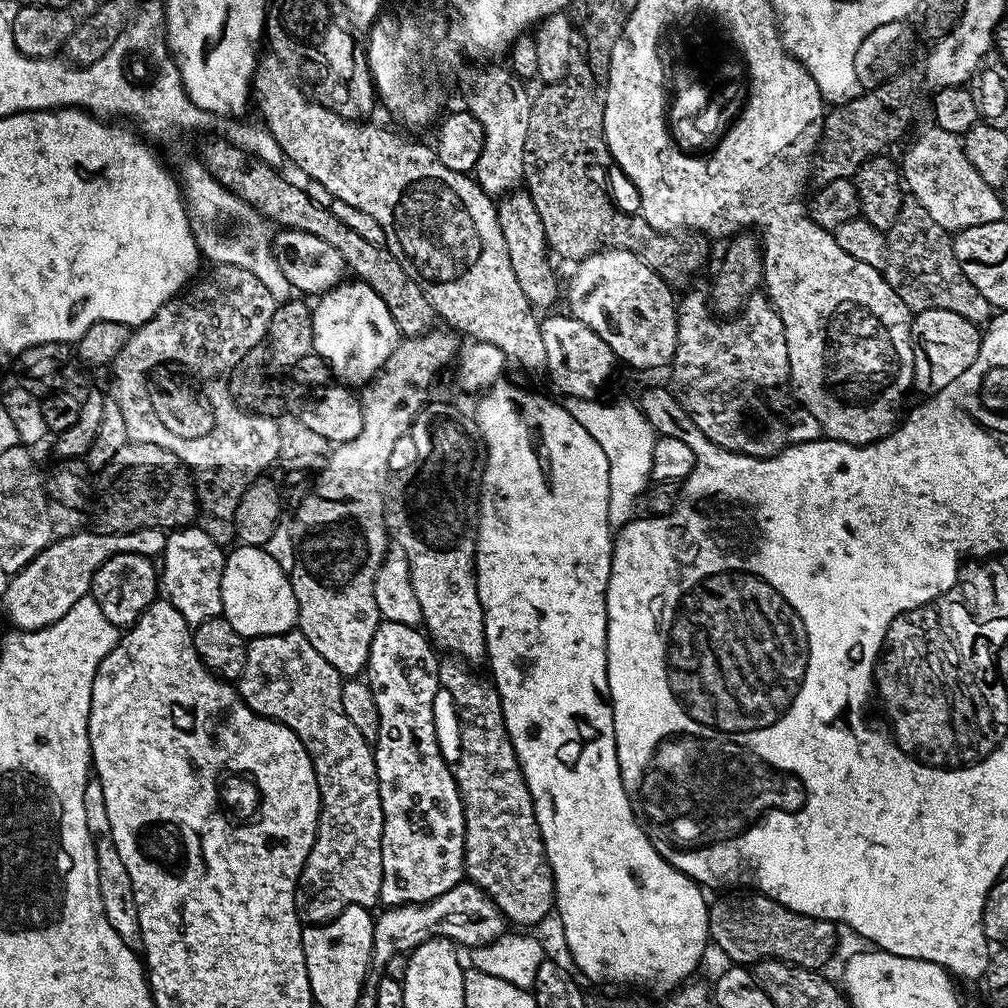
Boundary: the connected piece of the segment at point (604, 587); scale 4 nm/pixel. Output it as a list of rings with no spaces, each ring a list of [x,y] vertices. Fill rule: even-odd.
[[[501,383],[493,387],[487,394],[481,395],[480,412],[478,411],[478,423],[480,426],[480,439],[484,442],[484,481],[480,487],[480,525],[478,526],[478,538],[476,539],[476,585],[478,586],[478,598],[482,602],[482,614],[484,615],[484,637],[486,638],[486,664],[492,667],[490,679],[496,686],[496,692],[500,695],[500,705],[504,711],[504,725],[508,731],[510,742],[516,751],[516,757],[520,763],[522,774],[526,778],[526,786],[530,790],[530,798],[534,806],[536,821],[540,827],[540,837],[544,843],[544,853],[548,859],[548,865],[554,878],[554,890],[556,891],[556,902],[554,905],[555,915],[560,915],[560,928],[564,931],[564,944],[572,955],[574,963],[580,967],[581,977],[589,976],[592,980],[613,980],[616,984],[672,984],[679,986],[685,983],[693,974],[692,971],[700,964],[704,951],[710,948],[710,937],[708,935],[708,910],[709,901],[704,901],[705,889],[696,881],[691,880],[686,874],[682,874],[670,862],[664,860],[663,851],[646,838],[633,807],[628,800],[624,789],[626,780],[622,778],[622,769],[618,766],[618,754],[616,753],[616,739],[614,738],[614,718],[612,717],[612,706],[608,699],[608,579],[612,573],[612,546],[614,543],[614,528],[608,521],[608,515],[614,512],[612,506],[612,495],[610,494],[610,466],[606,462],[606,454],[602,454],[602,446],[594,442],[590,436],[590,430],[586,428],[576,417],[575,411],[563,408],[556,400],[543,396],[540,392],[531,392],[528,388],[515,388],[512,384]]]

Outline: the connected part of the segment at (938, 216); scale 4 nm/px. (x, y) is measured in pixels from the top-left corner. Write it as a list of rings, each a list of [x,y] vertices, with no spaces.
[[[929,126],[904,152],[902,160],[902,180],[910,193],[911,199],[922,202],[926,211],[938,226],[955,234],[970,226],[981,226],[1005,219],[1004,204],[1000,201],[1001,193],[986,186],[982,174],[970,166],[966,158],[961,137],[946,130]]]

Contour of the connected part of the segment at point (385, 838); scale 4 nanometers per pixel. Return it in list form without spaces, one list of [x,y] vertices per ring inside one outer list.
[[[381,619],[368,647],[366,681],[377,704],[378,726],[374,741],[378,794],[382,798],[382,886],[379,903],[429,904],[434,898],[454,890],[464,875],[464,807],[453,769],[440,753],[436,737],[436,692],[441,691],[438,656],[427,635],[419,627]]]

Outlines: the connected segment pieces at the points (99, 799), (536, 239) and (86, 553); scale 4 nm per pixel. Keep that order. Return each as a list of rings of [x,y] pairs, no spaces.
[[[89,779],[86,792],[82,794],[82,806],[86,810],[86,830],[90,830],[94,858],[98,862],[98,894],[102,894],[102,910],[106,910],[106,922],[114,926],[114,934],[118,934],[118,938],[122,938],[126,946],[133,950],[139,949],[138,902],[134,902],[134,886],[130,886],[130,874],[126,874],[126,866],[122,863],[118,846],[114,846],[114,838],[110,834],[110,817],[106,814],[106,798],[102,795],[99,780]]]
[[[512,190],[499,201],[496,209],[498,222],[502,226],[502,238],[506,238],[506,254],[510,254],[510,266],[522,294],[537,309],[544,308],[556,300],[556,272],[548,262],[550,249],[542,226],[542,218],[534,202],[525,190]]]
[[[140,528],[136,532],[105,534],[100,532],[76,532],[73,536],[53,539],[52,543],[36,555],[22,571],[15,573],[8,581],[8,589],[2,598],[4,612],[21,632],[36,632],[47,624],[58,622],[78,598],[92,591],[92,575],[120,552],[133,552],[149,558],[156,558],[164,551],[165,529]]]

